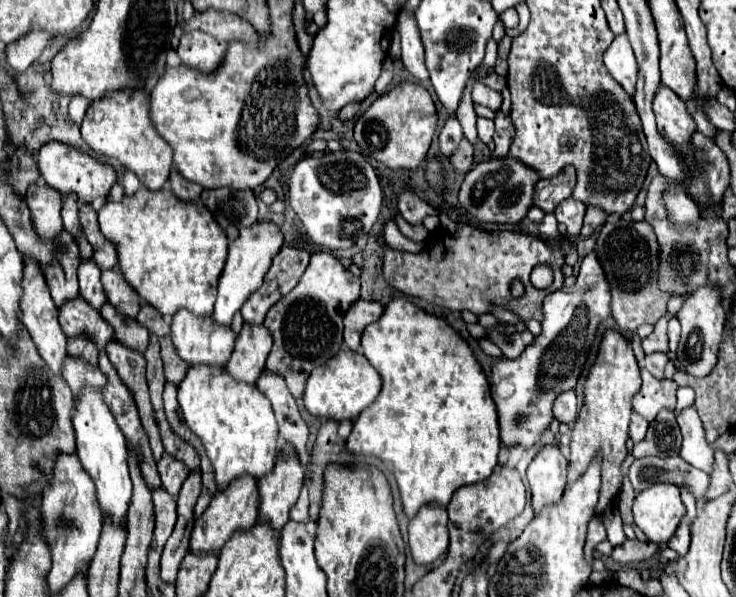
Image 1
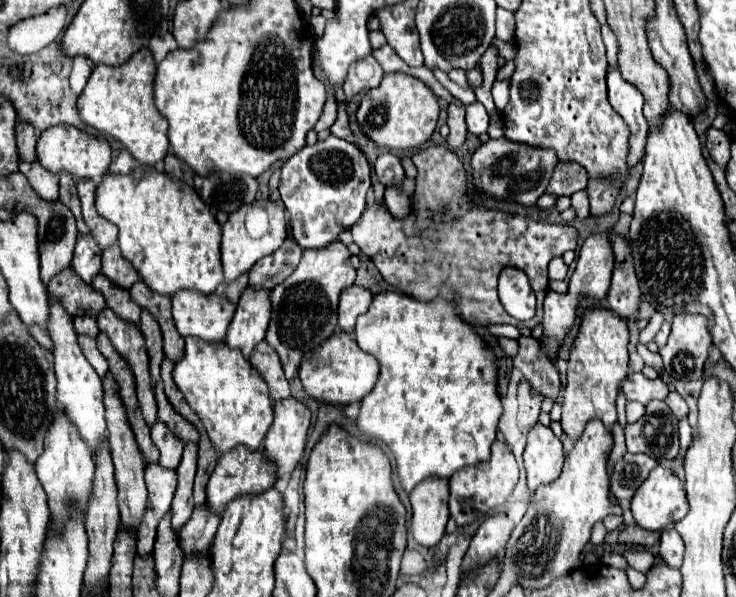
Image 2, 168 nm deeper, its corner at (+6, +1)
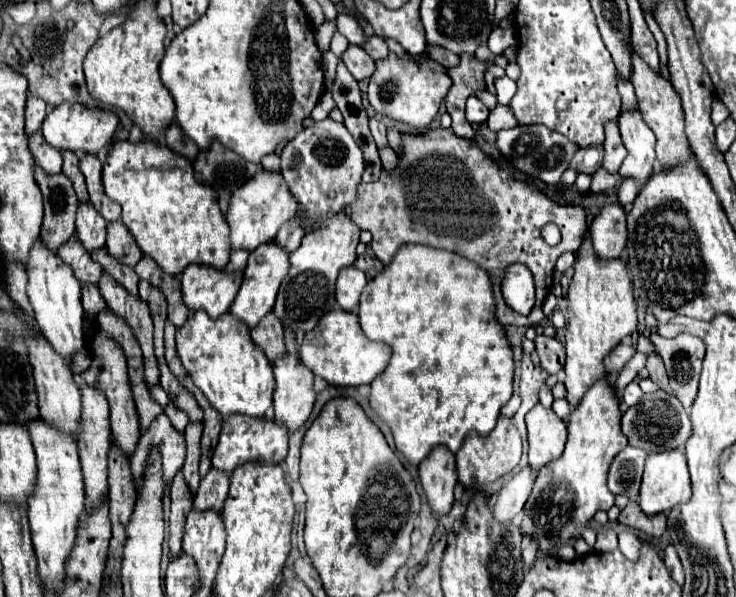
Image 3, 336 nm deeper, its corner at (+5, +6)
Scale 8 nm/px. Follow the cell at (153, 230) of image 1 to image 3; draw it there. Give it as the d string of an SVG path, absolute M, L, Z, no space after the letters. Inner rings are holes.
M127 140L115 142L113 150L107 156L107 162L103 164L103 188L105 194L123 208L121 220L133 234L141 252L151 256L165 274L179 276L189 264L213 266L217 270L227 266L231 254L229 226L219 210L215 190L197 184L191 162L171 152L165 144L155 144L149 140L143 140L139 144L131 144Z

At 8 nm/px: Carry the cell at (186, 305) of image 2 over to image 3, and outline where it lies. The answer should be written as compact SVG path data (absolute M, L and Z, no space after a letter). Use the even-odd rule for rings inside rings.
M191 264L181 274L181 294L183 304L191 310L203 310L211 318L219 318L229 312L239 286L243 272L217 272L215 268L201 268Z

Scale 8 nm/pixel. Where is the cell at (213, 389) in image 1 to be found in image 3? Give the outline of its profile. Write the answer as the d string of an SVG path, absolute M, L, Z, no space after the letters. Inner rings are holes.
M191 312L187 322L177 330L177 354L189 370L191 380L205 394L211 406L227 420L233 414L245 414L253 418L265 418L273 406L273 366L267 356L261 354L249 336L247 328L241 328L233 316L221 316L221 320L209 320L205 312Z

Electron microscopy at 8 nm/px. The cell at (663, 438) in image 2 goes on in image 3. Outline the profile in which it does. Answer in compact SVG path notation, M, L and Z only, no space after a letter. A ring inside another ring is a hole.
M657 390L653 394L643 394L637 406L627 408L627 412L621 418L621 430L631 446L641 448L649 454L657 454L667 450L683 450L691 432L691 422L689 414L685 412L685 408L677 398L669 396L663 390Z

